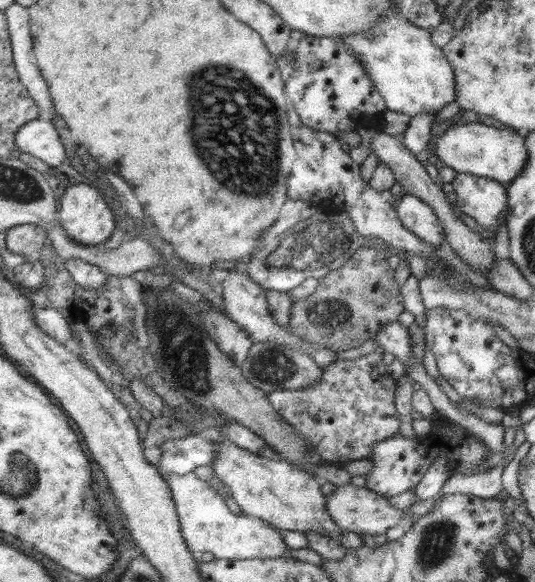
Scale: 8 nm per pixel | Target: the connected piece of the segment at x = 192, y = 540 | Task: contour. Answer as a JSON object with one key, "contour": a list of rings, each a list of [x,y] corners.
{"contour":[[[195,471],[169,474],[167,482],[173,491],[182,534],[196,559],[201,559],[204,552],[211,552],[215,559],[225,560],[290,557],[289,546],[283,542],[282,530],[253,516],[234,514],[217,489],[202,480]]]}

